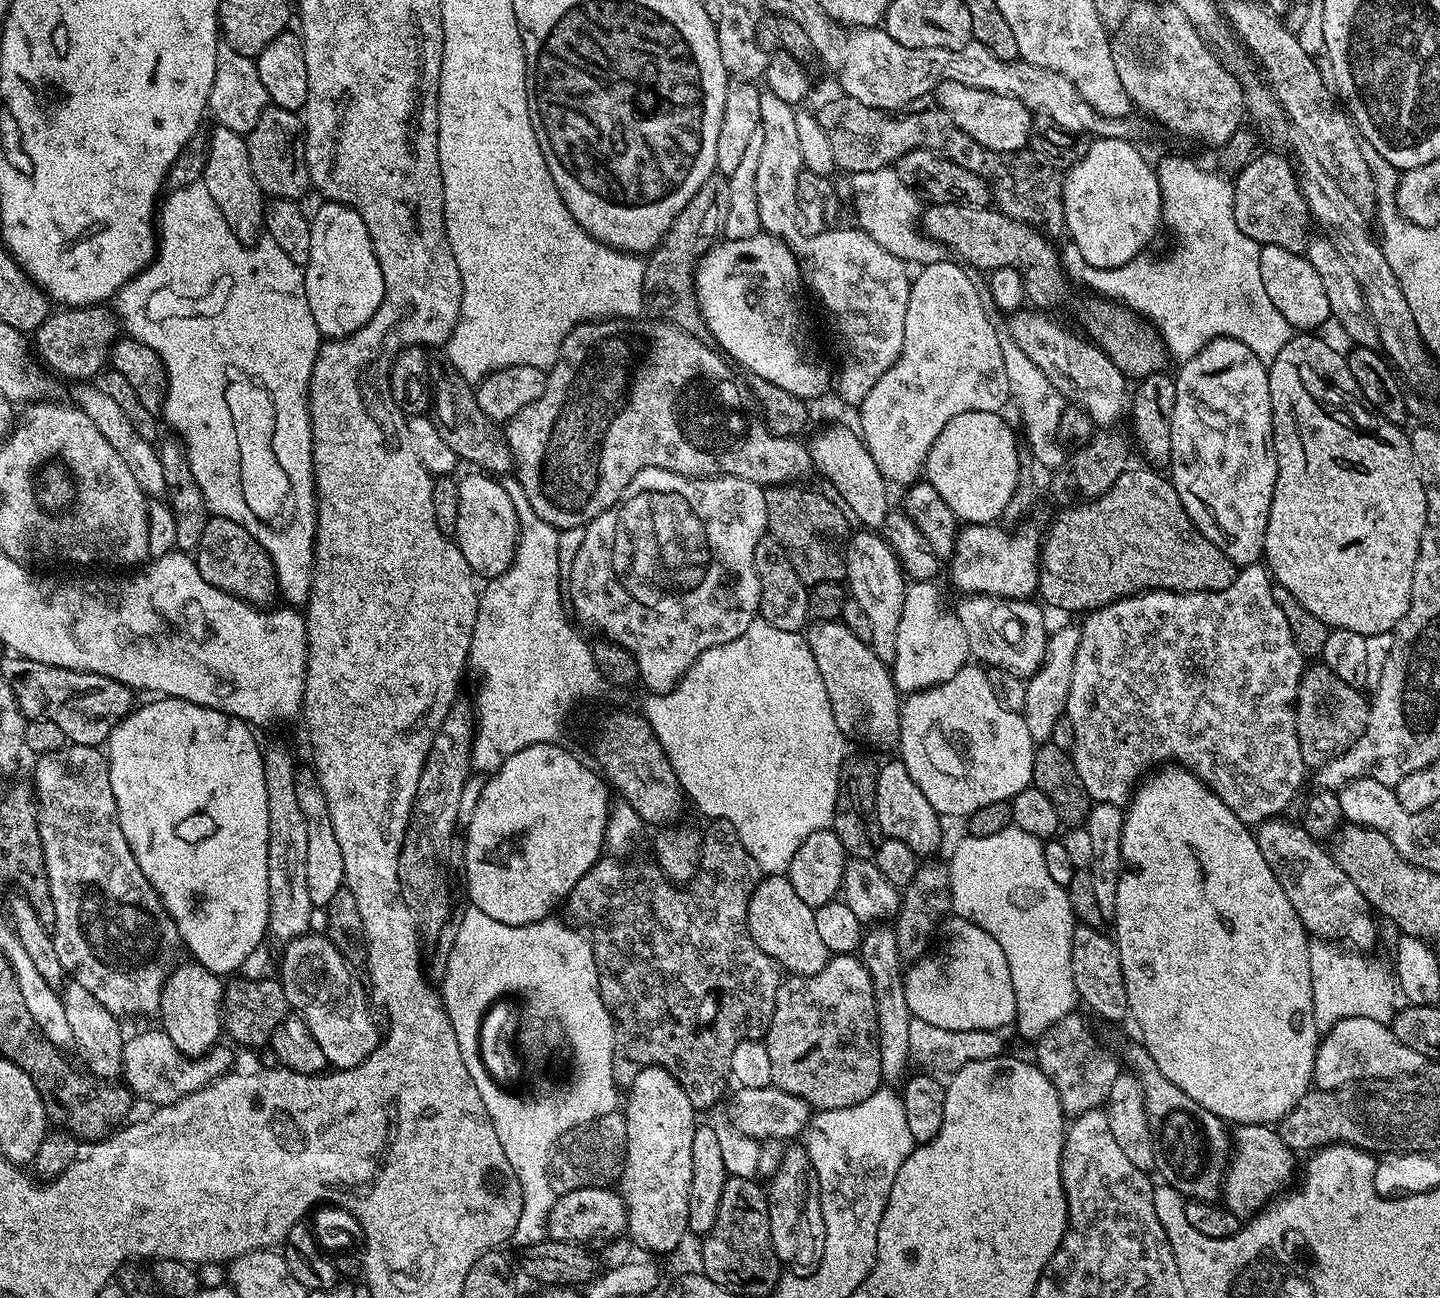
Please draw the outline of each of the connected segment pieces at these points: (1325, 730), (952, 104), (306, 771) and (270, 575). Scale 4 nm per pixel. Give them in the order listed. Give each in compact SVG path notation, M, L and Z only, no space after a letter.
M1316 662L1312 667L1312 700L1310 702L1296 702L1296 729L1298 730L1298 746L1302 750L1302 758L1309 769L1320 768L1326 762L1338 758L1359 738L1366 730L1368 721L1369 701L1363 696L1361 689L1354 685L1348 685L1338 676L1332 673L1323 662Z
M942 82L934 95L942 110L954 118L954 126L958 126L958 130L966 130L974 142L995 152L1022 152L1029 147L1034 135L1034 116L1022 102L994 94L990 90L974 90L974 86L962 86L962 82Z
M302 766L297 769L295 794L298 807L305 815L306 834L309 837L309 847L306 850L306 884L309 887L310 900L313 907L327 907L334 894L343 887L345 866L342 863L342 852L338 838L335 837L333 822L330 821L325 792L321 788L318 775L311 767Z
M209 515L194 559L198 566L198 574L202 574L202 578L206 578L210 586L221 588L231 596L238 596L247 604L268 606L273 603L271 600L278 596L276 574L272 570L271 558L264 553L259 542L245 528L230 522L230 518Z

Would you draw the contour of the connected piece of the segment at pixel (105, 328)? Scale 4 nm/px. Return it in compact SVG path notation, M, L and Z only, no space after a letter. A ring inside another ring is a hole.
M104 306L64 308L48 315L46 322L34 333L34 352L44 359L43 367L48 367L49 373L58 372L72 380L84 380L87 376L95 377L109 363L112 345L118 339L118 320L106 309Z

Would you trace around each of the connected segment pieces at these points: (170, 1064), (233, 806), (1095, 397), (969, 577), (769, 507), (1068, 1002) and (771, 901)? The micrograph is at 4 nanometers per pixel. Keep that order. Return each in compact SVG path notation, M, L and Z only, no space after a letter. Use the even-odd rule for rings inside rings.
M163 1030L156 1032L144 1032L141 1036L125 1039L124 1059L122 1061L122 1076L127 1087L137 1097L145 1096L152 1106L161 1104L173 1104L191 1092L204 1088L207 1084L225 1075L233 1067L232 1052L223 1046L211 1048L204 1056L183 1056L170 1042L170 1038Z
M152 698L149 700L152 700L149 704L144 704L141 708L140 705L133 707L127 718L119 720L106 741L106 759L108 761L108 773L110 774L110 786L114 790L114 802L118 806L118 818L122 826L122 834L126 834L126 842L130 846L130 850L142 870L142 874L146 874L150 886L154 886L154 890L160 895L160 901L164 903L164 908L172 915L173 922L178 926L178 934L183 947L187 951L188 948L192 951L191 959L195 963L202 965L207 972L215 972L217 974L233 972L232 974L236 974L239 973L240 967L246 961L246 958L253 953L256 947L263 945L268 936L268 811L266 810L266 778L264 777L262 748L261 745L256 745L256 740L252 737L253 729L245 721L228 716L224 712L219 712L206 706L198 706L194 702L186 702L185 700L174 700L171 698Z
M1028 311L1011 313L1009 320L1012 321L1006 328L1007 335L1018 342L1018 347L1026 353L1026 358L1030 358L1030 362L1034 362L1034 366L1038 366L1046 374L1046 378L1054 382L1054 386L1058 386L1065 398L1086 409L1097 425L1108 428L1116 426L1123 416L1125 419L1130 408L1130 384L1124 372L1118 370L1111 358L1083 335L1080 337L1067 332L1058 321L1043 316L1040 313L1043 311Z
M999 523L964 524L956 536L950 561L952 584L960 594L970 596L1003 596L1006 600L1027 600L1037 595L1040 587L1040 549L1042 532L1024 524L1017 532L1008 533Z
M795 483L777 484L765 491L768 532L778 542L782 542L790 558L790 566L798 570L798 578L802 578L804 584L811 586L827 580L843 581L850 539L849 517L845 509L840 504L830 502L823 491L811 492L808 488L800 487L804 486Z
M1013 826L1001 830L999 834L990 834L990 838L974 838L965 835L963 839L957 842L956 849L952 852L952 860L947 861L948 885L952 895L952 912L961 916L964 920L969 920L974 926L982 926L982 930L986 930L986 934L990 934L990 938L994 938L994 942L998 942L998 946L1002 946L1002 954L1006 954L1006 962L1010 966L1010 982L1014 986L1014 998L1016 999L1015 1031L1020 1031L1029 1042L1035 1042L1040 1039L1042 1034L1046 1034L1046 1030L1050 1030L1050 1026L1054 1026L1054 1022L1069 1016L1078 1004L1074 974L1072 973L1072 935L1078 921L1072 915L1068 890L1058 886L1058 882L1054 882L1054 878L1050 878L1049 872L1046 871L1044 845L1037 836L1026 834L1026 830Z
M768 874L761 879L748 903L748 929L758 947L789 973L798 976L818 974L818 970L828 964L830 954L818 935L814 909L798 898L787 875Z

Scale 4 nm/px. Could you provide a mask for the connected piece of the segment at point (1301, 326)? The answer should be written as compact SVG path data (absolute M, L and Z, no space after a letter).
M1263 245L1258 258L1258 270L1262 274L1262 286L1274 302L1278 314L1290 322L1294 330L1320 330L1324 323L1332 320L1330 298L1326 298L1326 289L1322 286L1322 278L1318 278L1318 270L1308 261L1307 255L1291 252L1282 246Z

